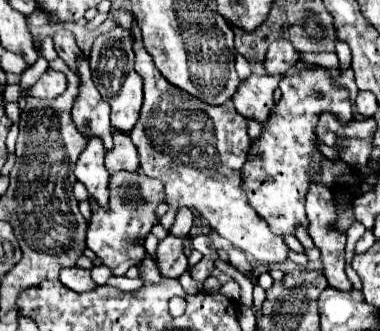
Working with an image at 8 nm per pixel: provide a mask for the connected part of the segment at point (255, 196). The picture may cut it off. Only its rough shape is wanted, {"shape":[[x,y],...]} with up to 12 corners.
{"shape":[[306,66],[242,168],[248,204],[278,236],[308,230],[312,180],[354,192],[360,176],[318,150],[322,112],[354,122],[338,70]]}

